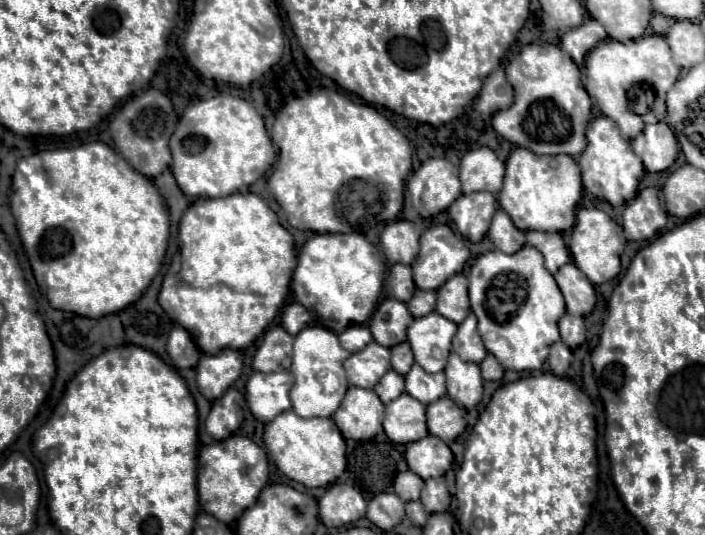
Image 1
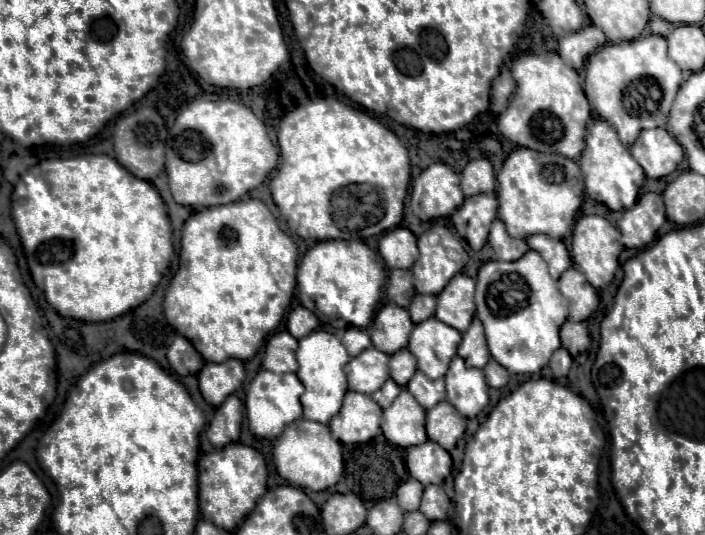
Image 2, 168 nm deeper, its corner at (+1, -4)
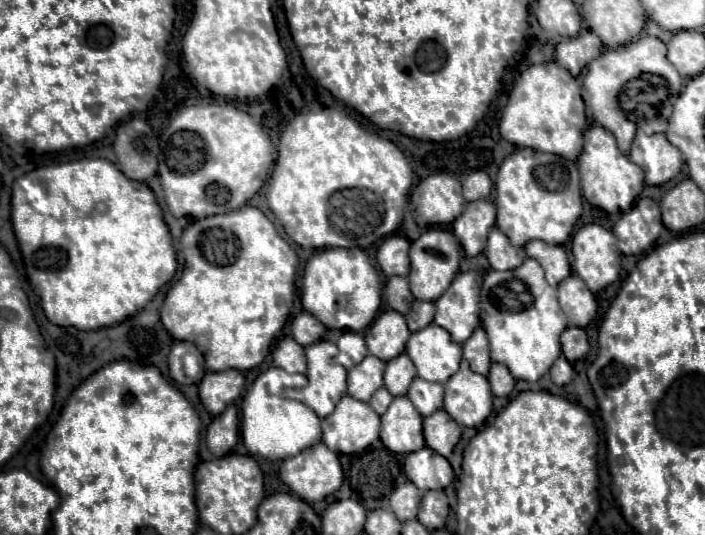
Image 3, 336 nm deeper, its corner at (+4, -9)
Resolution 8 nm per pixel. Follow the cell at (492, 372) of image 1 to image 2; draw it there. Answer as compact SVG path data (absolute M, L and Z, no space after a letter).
M490 360L484 368L484 376L486 376L486 384L492 388L502 388L508 382L508 370L502 368L500 364L496 364L496 360Z

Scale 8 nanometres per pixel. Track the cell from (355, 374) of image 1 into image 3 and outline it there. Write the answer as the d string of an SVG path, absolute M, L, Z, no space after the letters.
M367 355L347 375L349 395L367 403L371 399L371 395L379 387L383 387L383 371L385 371L385 363L373 355Z

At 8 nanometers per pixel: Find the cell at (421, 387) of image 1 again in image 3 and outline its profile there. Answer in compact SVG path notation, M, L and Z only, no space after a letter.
M421 377L413 379L413 385L409 387L409 393L407 393L407 397L413 401L413 405L423 417L435 413L437 409L443 409L443 395L445 395L445 389L441 383L431 383Z

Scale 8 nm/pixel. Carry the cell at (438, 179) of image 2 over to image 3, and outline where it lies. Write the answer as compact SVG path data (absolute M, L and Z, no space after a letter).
M432 173L429 177L425 177L413 193L413 207L415 207L413 217L421 227L423 225L449 225L449 223L453 223L463 213L463 205L465 205L465 199L461 195L461 181L453 179L447 173Z

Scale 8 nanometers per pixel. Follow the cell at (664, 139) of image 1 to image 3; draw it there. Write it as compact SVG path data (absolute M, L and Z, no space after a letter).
M639 131L633 141L629 159L643 169L647 185L667 183L679 175L683 165L681 151L671 145L663 133L645 135Z

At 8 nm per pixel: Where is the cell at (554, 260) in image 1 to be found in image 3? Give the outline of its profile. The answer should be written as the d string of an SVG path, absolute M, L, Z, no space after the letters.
M529 241L525 245L525 253L539 261L539 265L545 271L545 279L549 285L557 287L565 277L571 275L569 259L563 247L559 245L547 245L543 241Z

